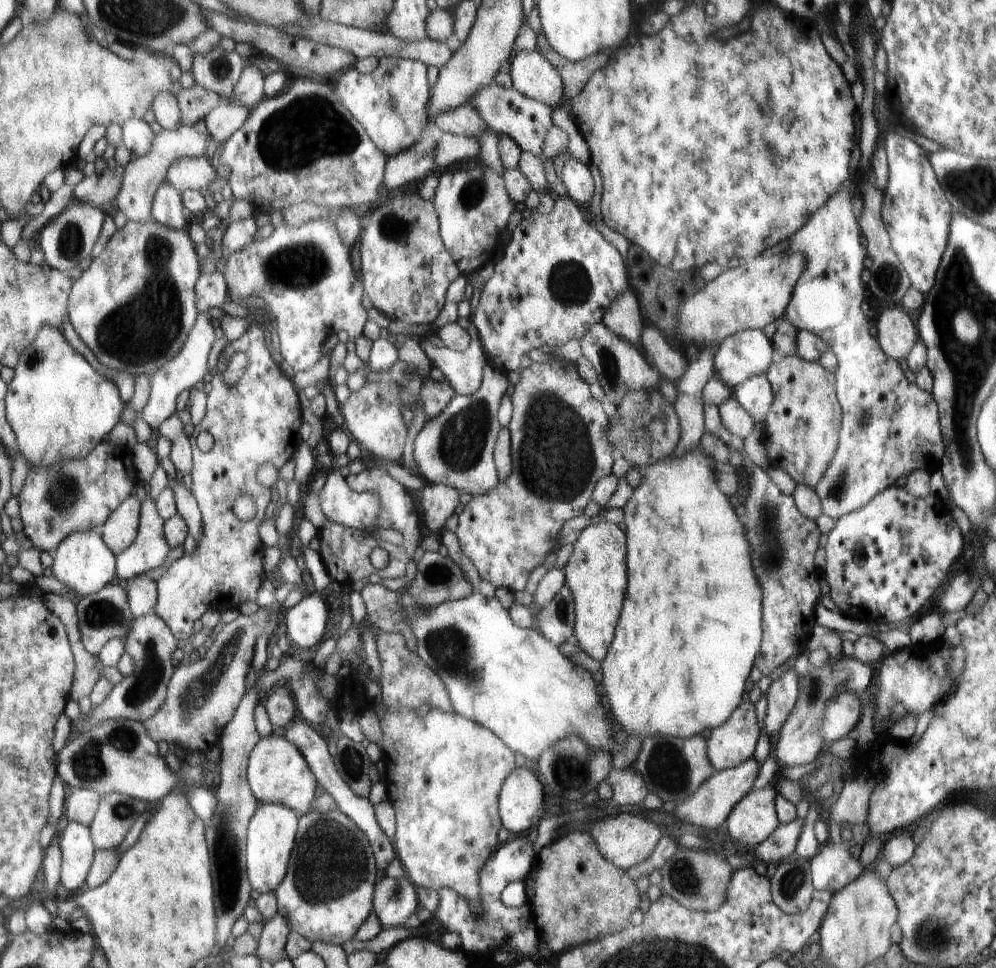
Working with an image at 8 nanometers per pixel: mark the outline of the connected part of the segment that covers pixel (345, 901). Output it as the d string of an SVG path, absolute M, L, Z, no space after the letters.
M311 808L298 818L298 834L290 854L286 876L273 892L278 915L285 918L290 931L301 934L312 943L320 941L341 946L354 938L372 913L372 890L376 882L375 854L366 837L365 832L338 809L323 813Z

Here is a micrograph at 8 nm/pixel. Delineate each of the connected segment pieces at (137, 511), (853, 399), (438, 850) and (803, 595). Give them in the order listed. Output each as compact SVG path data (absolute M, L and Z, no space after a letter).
M136 495L130 497L101 529L105 541L112 550L121 555L137 542L141 531L143 502Z
M844 188L798 236L790 242L790 253L800 253L806 262L803 275L796 284L792 302L789 303L783 318L790 321L798 331L816 333L829 349L836 355L835 389L837 399L841 403L841 425L839 441L834 458L830 461L826 472L818 481L814 490L822 505L824 515L835 521L852 511L865 507L869 500L875 498L882 488L894 484L900 476L906 478L914 471L926 471L932 475L940 470L940 462L944 456L944 442L937 401L931 393L911 384L902 374L897 360L880 350L868 332L868 322L860 309L865 298L865 288L860 280L862 262L866 258L866 250L860 242L858 224L852 214L852 198Z
M431 708L424 718L418 718L416 711L402 709L397 713L393 713L386 710L385 718L380 722L383 730L383 744L380 746L382 746L382 752L384 754L381 770L383 778L387 782L386 800L392 802L397 817L397 832L392 843L397 852L397 857L405 866L406 876L416 886L423 886L434 891L438 891L444 887L454 889L456 892L461 893L462 896L468 898L468 900L473 901L476 909L479 909L481 904L480 872L484 870L485 864L490 859L490 856L496 854L494 852L496 846L498 846L496 834L498 834L498 826L502 828L502 824L500 824L501 816L498 816L498 794L501 794L501 788L504 786L506 778L514 771L513 749L509 745L506 745L505 741L497 733L493 733L484 725L473 720L468 720L466 717L454 712L443 713L441 710Z
M704 405L706 432L721 438L732 450L742 454L744 465L750 468L751 480L745 502L744 530L750 545L752 568L762 591L761 625L763 637L756 656L756 668L761 676L772 674L786 660L797 658L804 640L810 640L814 620L814 606L818 604L820 588L816 582L814 554L819 548L821 531L813 520L806 517L796 505L792 495L784 494L761 467L746 455L744 441L734 437L722 424L717 406Z

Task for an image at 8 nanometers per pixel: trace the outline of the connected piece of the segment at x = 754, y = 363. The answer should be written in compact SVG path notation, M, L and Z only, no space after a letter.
M760 329L729 336L714 351L716 376L733 388L755 376L765 375L777 357L772 340Z

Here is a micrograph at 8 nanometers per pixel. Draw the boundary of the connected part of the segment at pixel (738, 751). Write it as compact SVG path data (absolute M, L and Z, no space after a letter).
M742 701L721 727L713 728L707 740L713 768L725 771L750 760L755 754L760 733L755 703Z

